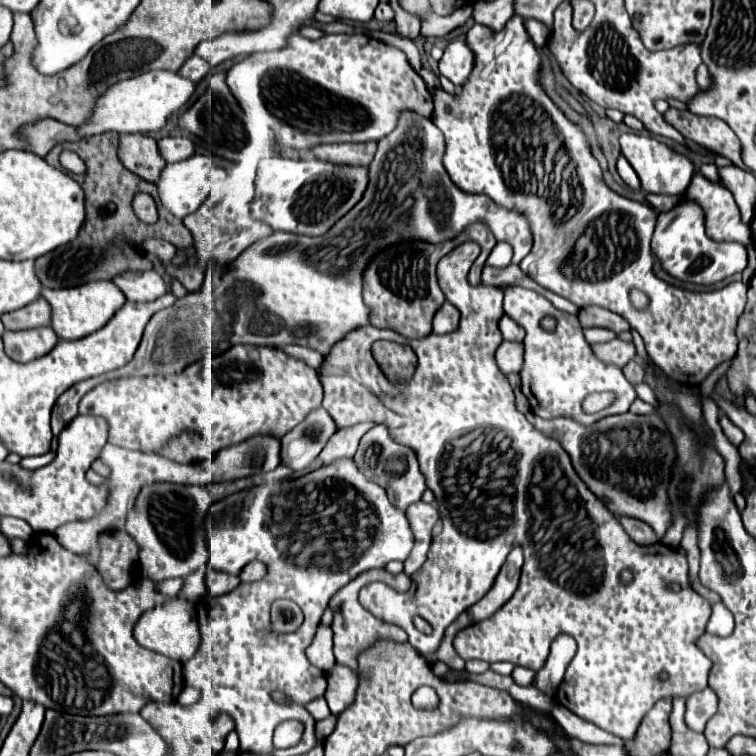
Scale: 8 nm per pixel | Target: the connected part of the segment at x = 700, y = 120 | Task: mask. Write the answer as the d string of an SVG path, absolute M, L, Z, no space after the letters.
M670 108L670 110L664 114L664 118L666 118L684 138L688 138L688 140L692 140L692 142L696 142L696 144L702 144L704 148L712 150L714 154L726 156L726 158L732 160L732 164L736 164L738 168L748 170L748 168L744 166L744 162L742 162L742 156L740 156L740 154L742 154L742 144L740 144L738 136L732 132L732 128L730 128L726 122L722 122L722 120L718 120L718 118L712 118L712 116L696 116L696 114L692 114L692 112L688 112L688 110L680 112L680 110L676 110L676 108Z

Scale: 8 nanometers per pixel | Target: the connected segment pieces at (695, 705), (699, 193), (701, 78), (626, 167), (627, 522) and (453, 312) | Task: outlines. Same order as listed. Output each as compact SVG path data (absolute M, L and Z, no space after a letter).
M704 688L694 692L686 700L684 722L694 732L704 732L706 722L718 712L718 696L712 688Z
M694 174L687 188L686 197L696 202L704 210L704 214L706 214L706 234L712 240L732 240L732 242L740 242L744 246L748 246L752 242L750 228L748 228L748 224L744 224L740 220L740 210L734 202L732 192L728 188L724 188L720 182L712 182L712 180L704 178L702 174Z
M700 64L700 68L696 70L696 82L698 82L700 90L708 90L712 86L712 74L708 72L708 68L704 64Z
M618 158L618 174L620 174L620 178L630 186L630 188L634 188L634 190L640 190L640 180L638 180L638 176L636 176L636 172L634 172L634 168L626 162L626 158Z
M618 518L622 528L626 530L626 534L636 542L636 544L654 544L656 542L656 534L654 530L650 530L650 526L646 526L644 522L638 522L634 518Z
M444 302L444 306L434 316L434 332L444 334L456 328L458 328L458 310L450 302Z

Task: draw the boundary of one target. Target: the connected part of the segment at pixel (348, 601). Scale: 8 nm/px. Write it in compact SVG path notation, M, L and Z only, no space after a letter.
M368 570L366 574L360 574L358 578L354 578L354 582L346 584L332 600L330 600L330 606L334 608L334 622L332 622L332 630L334 630L334 656L336 656L336 664L342 664L342 666L348 666L350 670L358 672L358 654L362 650L366 650L368 646L372 646L378 638L392 638L396 642L406 642L406 632L396 626L396 624L390 624L390 622L384 622L376 616L372 616L360 602L358 602L358 592L370 584L370 582L386 582L388 586L392 586L394 590L408 590L410 588L410 578L400 572L400 574L388 574L386 570Z

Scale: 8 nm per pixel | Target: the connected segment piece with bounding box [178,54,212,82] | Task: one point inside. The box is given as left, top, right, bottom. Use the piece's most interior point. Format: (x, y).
(195, 68)

